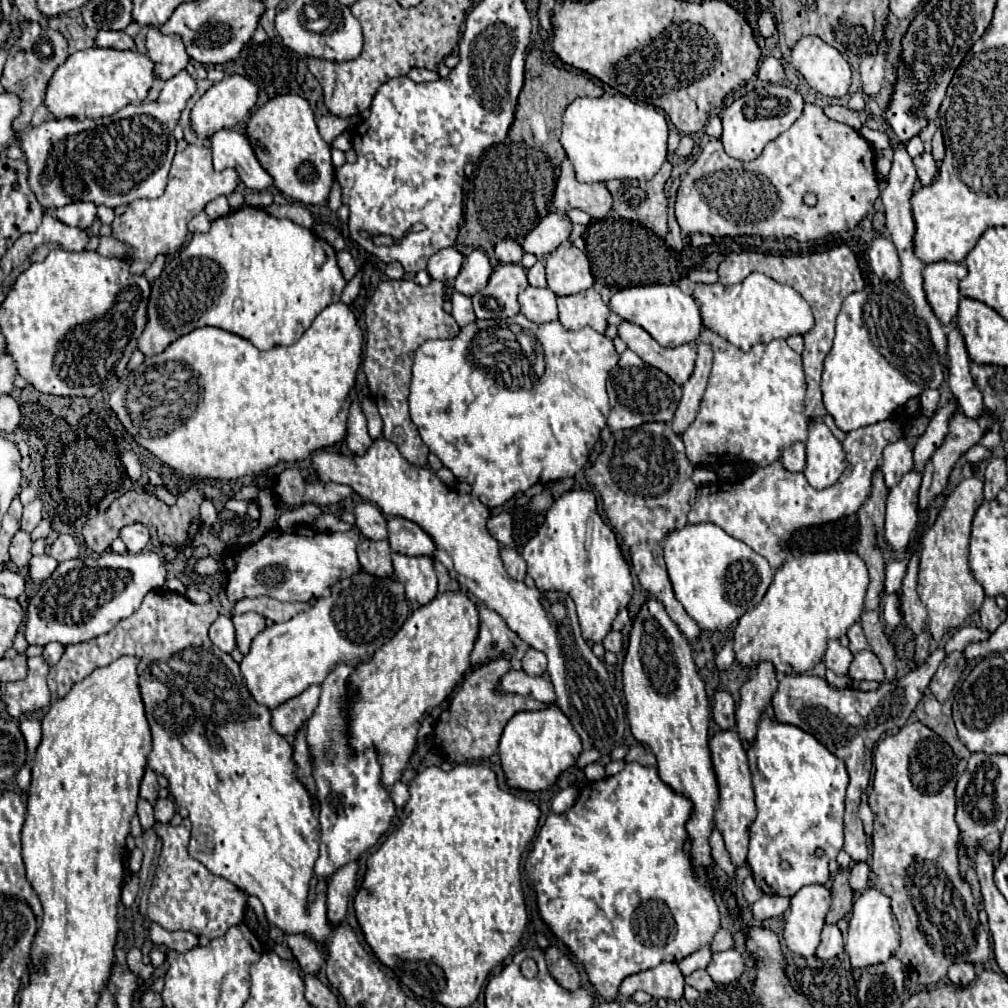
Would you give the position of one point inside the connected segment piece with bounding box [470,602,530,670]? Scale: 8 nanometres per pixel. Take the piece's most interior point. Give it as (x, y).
(495, 640)

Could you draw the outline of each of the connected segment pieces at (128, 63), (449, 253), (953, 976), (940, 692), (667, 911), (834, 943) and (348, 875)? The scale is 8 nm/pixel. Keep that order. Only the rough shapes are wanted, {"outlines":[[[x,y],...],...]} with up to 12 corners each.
{"outlines":[[[94,46],[46,86],[58,120],[112,116],[152,88],[152,62]],[[444,248],[428,260],[428,274],[434,280],[452,284],[464,256]],[[970,962],[952,964],[948,978],[954,986],[968,986],[976,974]],[[952,652],[940,662],[930,690],[938,702],[952,694],[966,658]],[[654,766],[548,812],[524,870],[594,990],[710,944]],[[834,924],[822,930],[816,958],[830,960],[844,952],[842,932]],[[358,864],[342,866],[328,884],[326,916],[332,926],[346,918]]]}

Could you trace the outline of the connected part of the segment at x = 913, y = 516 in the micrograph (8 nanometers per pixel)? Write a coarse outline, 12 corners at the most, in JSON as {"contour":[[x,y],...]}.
{"contour":[[908,472],[888,492],[884,540],[890,552],[908,546],[918,526],[922,476]]}

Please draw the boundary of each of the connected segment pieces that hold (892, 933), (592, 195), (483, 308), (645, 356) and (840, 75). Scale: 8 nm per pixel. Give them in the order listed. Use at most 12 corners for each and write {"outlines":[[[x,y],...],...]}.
{"outlines":[[[858,894],[846,950],[854,968],[886,962],[898,948],[890,898]],[[568,158],[556,182],[554,210],[580,208],[596,220],[612,208],[602,182],[578,182]],[[498,264],[488,286],[472,296],[476,318],[520,312],[528,288],[520,264]],[[620,322],[618,336],[644,362],[684,384],[696,348],[660,346],[644,328]],[[820,36],[792,46],[792,64],[822,96],[850,92],[850,64]]]}

